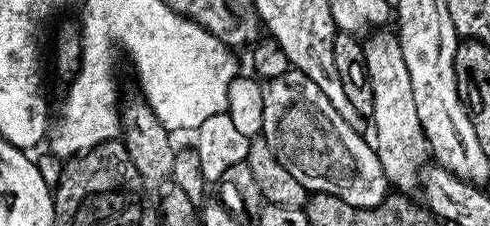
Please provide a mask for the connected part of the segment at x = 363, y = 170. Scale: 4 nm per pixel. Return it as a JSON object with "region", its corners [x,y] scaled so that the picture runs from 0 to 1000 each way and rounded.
{"region":[[[598,305],[582,314],[561,350],[541,354],[535,425],[539,500],[533,611],[543,615],[547,642],[555,642],[555,677],[563,677],[571,730],[580,730],[580,748],[588,748],[588,765],[596,765],[596,783],[604,783],[604,801],[612,801],[612,819],[620,819],[627,850],[659,845],[729,916],[765,916],[788,881],[792,814],[784,748],[771,708],[769,664],[757,637],[755,650],[747,637],[733,566],[710,553],[710,535],[694,518],[686,465],[669,447],[669,429],[661,429],[653,376],[645,376],[637,341]]]}

